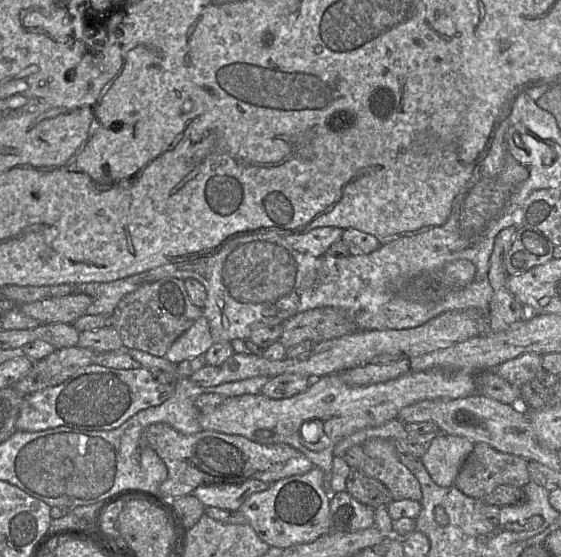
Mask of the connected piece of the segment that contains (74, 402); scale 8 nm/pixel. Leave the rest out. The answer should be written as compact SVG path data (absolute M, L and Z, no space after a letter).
M91 364L58 385L25 396L16 420L16 430L37 432L65 426L85 431L108 431L118 428L140 410L159 406L175 391L175 382L162 384L143 367L115 369Z

